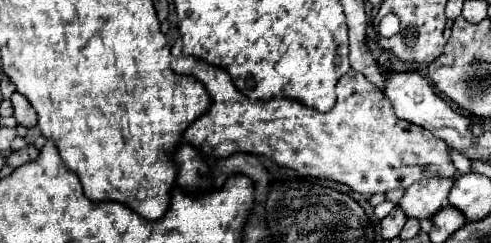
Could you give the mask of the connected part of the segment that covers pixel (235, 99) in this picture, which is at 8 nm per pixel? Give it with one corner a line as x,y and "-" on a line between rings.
176,39
171,48
171,69
205,81
213,97
211,109
183,133
183,139
207,157
225,159
233,153
263,155
279,167
293,169
299,177
337,181
365,197
391,189
407,189
425,177
455,177
447,143
435,139
427,129
399,119
391,103
387,103
387,97
363,73
351,69
343,75
337,83
335,107
319,113
305,109
295,99
251,101
235,89
223,69
185,57
182,46
182,39

